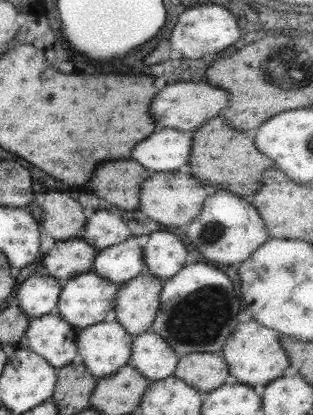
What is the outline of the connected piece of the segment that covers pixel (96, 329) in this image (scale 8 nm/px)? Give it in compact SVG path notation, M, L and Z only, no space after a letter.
M109 317L76 330L77 361L97 379L112 375L128 363L133 337Z

